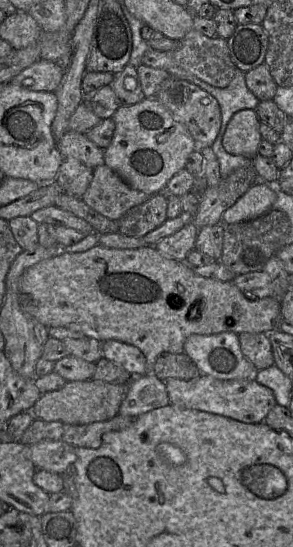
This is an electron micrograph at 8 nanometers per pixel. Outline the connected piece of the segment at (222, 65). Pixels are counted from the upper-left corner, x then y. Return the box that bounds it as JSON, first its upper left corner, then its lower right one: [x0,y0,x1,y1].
[142,28,236,88]

